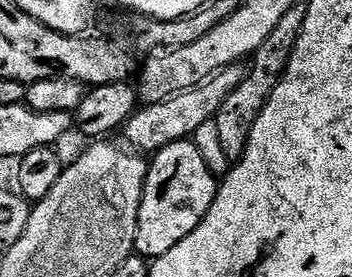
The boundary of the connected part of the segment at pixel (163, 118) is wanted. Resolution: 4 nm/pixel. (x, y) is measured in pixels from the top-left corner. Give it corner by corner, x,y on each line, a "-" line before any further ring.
241,63
230,64
187,92
179,92
155,104
142,104
124,125
125,143
139,153
153,154
164,146
172,146
172,142
193,138
204,122
213,120
220,106
224,106
228,94
232,94
232,90
244,82
246,74
247,69

